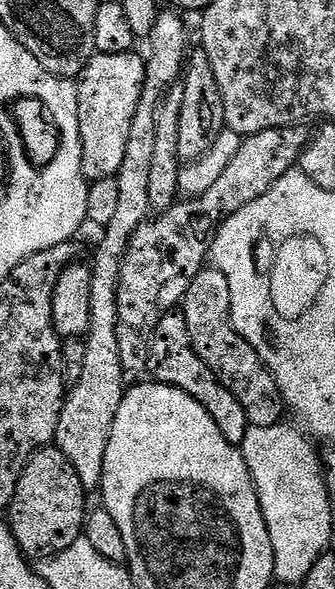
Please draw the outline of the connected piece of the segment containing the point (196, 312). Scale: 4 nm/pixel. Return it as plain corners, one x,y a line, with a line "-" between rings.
203,267
192,279
180,312
187,323
191,347
211,369
212,375
236,397
244,409
247,423
258,431
270,431
284,414
284,402
274,376
258,357
258,352
234,329
230,319
228,279
216,267

